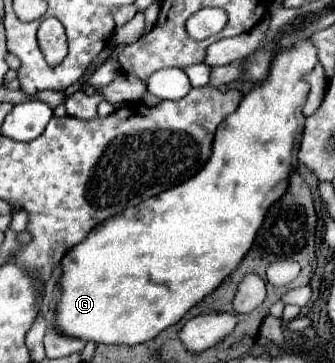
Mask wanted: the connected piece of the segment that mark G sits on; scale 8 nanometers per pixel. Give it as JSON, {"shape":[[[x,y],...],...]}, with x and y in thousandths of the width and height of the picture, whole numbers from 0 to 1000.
{"shape":[[[916,107],[916,113],[887,113],[881,124],[863,124],[857,135],[833,135],[833,146],[821,146],[821,157],[809,163],[809,179],[803,179],[803,196],[797,196],[797,212],[761,234],[713,284],[707,306],[690,311],[648,355],[642,366],[642,388],[636,388],[636,421],[630,421],[630,438],[618,444],[612,466],[600,466],[576,493],[552,499],[546,510],[534,515],[516,515],[516,521],[499,521],[439,554],[421,554],[403,570],[391,576],[373,576],[367,587],[349,587],[343,598],[296,614],[284,631],[272,631],[272,642],[236,669],[224,675],[200,708],[188,713],[188,758],[176,763],[170,774],[170,791],[182,802],[182,818],[170,824],[170,840],[164,840],[164,862],[158,862],[158,884],[152,895],[164,901],[170,917],[194,923],[194,928],[224,928],[224,934],[248,934],[248,939],[278,939],[278,945],[319,945],[319,950],[415,950],[415,945],[433,945],[433,939],[451,939],[463,934],[487,906],[499,906],[504,895],[522,895],[588,829],[600,829],[612,813],[624,813],[707,730],[713,719],[731,708],[731,697],[743,691],[755,658],[761,658],[761,642],[773,636],[785,603],[791,603],[791,587],[797,576],[851,532],[857,521],[857,504],[863,504],[863,482],[875,471],[875,410],[881,410],[881,372],[887,372],[887,388],[893,388],[893,372],[904,366],[904,333],[910,333],[910,317],[904,317],[904,289],[916,278],[916,262],[922,262],[922,229],[910,223],[910,207],[922,196],[934,196],[934,185],[946,179],[946,140],[940,140],[940,124]]]}

